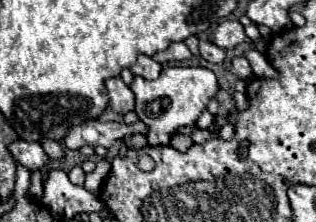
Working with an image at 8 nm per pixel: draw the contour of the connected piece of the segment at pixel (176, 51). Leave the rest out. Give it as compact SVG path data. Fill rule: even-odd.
M171 43L165 51L153 55L155 61L159 63L165 63L165 61L183 61L183 59L189 59L191 57L191 51L187 49L185 43Z

